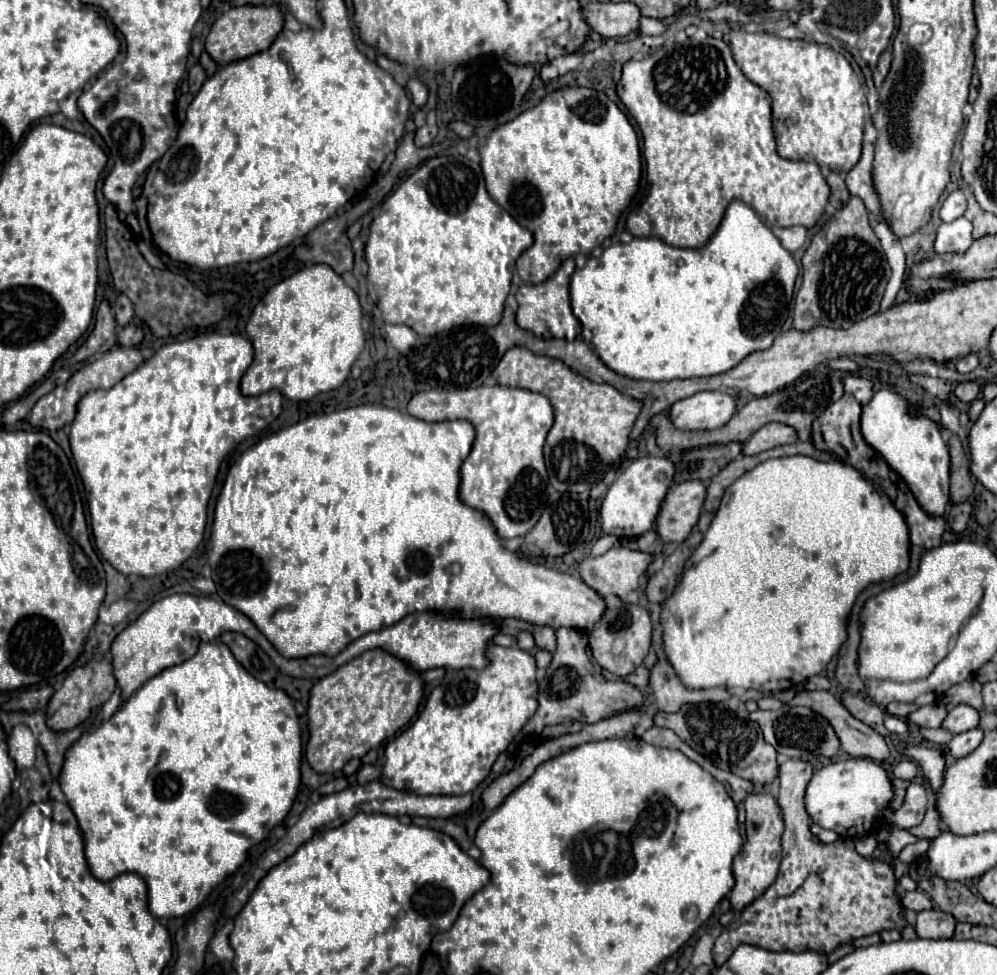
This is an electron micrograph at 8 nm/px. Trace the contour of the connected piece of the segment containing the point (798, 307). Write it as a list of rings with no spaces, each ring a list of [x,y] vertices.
[[[851,197],[849,203],[835,213],[835,217],[813,237],[803,259],[803,285],[795,297],[795,321],[797,331],[811,331],[813,327],[831,327],[831,329],[849,329],[853,323],[863,321],[879,311],[885,285],[891,277],[891,267],[887,263],[885,251],[875,237],[867,209],[859,197]]]

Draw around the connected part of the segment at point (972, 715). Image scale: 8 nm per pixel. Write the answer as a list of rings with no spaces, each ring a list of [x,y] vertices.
[[[957,705],[945,717],[943,727],[949,729],[953,735],[969,731],[973,727],[979,727],[979,711],[973,709],[971,705]]]

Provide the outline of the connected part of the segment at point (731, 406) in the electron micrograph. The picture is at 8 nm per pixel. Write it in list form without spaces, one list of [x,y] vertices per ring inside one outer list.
[[[699,391],[671,405],[669,419],[681,431],[717,429],[737,411],[735,399],[723,391]]]

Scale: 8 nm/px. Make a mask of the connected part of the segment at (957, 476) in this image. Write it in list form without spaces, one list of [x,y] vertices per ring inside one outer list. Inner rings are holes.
[[[951,435],[949,451],[951,451],[951,501],[961,503],[973,495],[969,455],[963,451],[963,443],[957,435]]]

